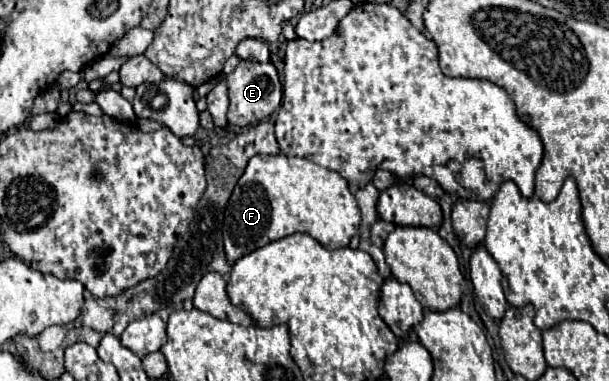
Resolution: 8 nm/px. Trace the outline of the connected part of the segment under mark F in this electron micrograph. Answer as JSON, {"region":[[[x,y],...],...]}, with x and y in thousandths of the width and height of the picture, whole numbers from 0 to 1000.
{"region":[[[422,404],[409,420],[369,551],[366,640],[373,693],[383,698],[415,656],[484,609],[514,619],[537,656],[567,651],[589,609],[589,588],[593,556],[583,514],[550,446],[530,441],[501,415]]]}

